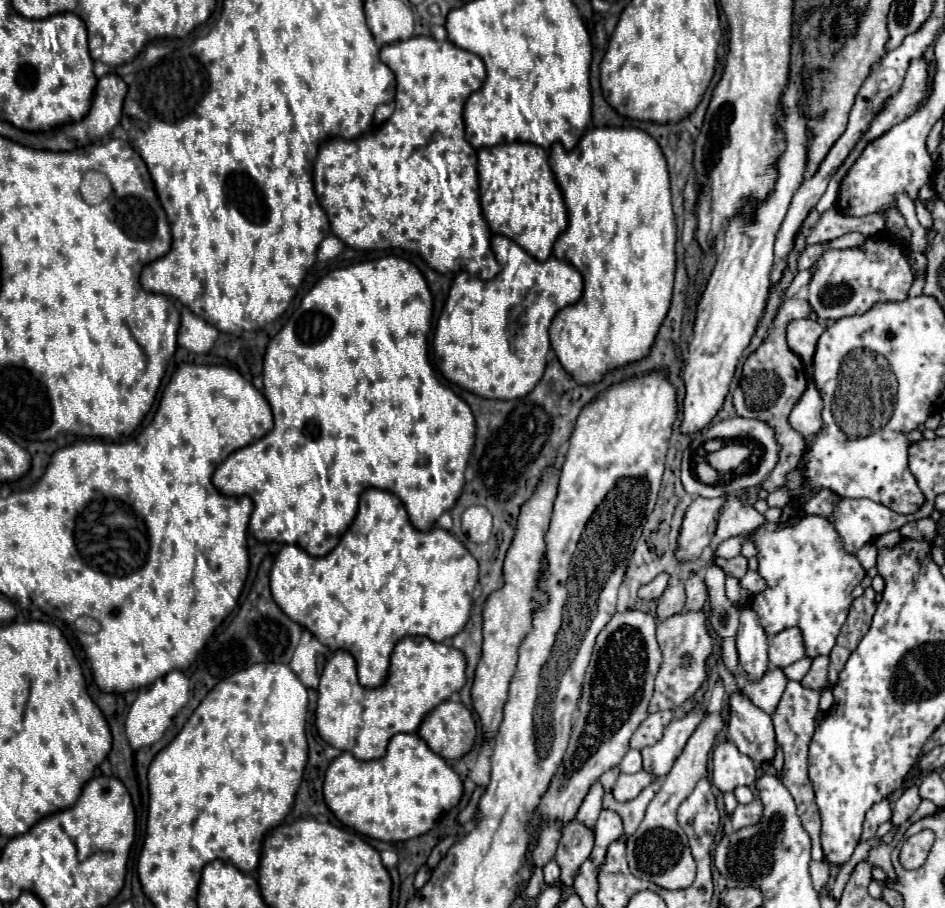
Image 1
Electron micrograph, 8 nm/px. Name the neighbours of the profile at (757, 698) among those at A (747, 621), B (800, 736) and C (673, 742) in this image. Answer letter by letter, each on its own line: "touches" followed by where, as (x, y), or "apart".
A: touches (760, 678)
B: touches (780, 698)
C: apart

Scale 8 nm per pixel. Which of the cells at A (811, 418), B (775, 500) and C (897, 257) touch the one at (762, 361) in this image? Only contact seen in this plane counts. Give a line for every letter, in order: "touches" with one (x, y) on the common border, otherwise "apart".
A: touches (791, 411)
B: touches (776, 488)
C: touches (811, 307)

